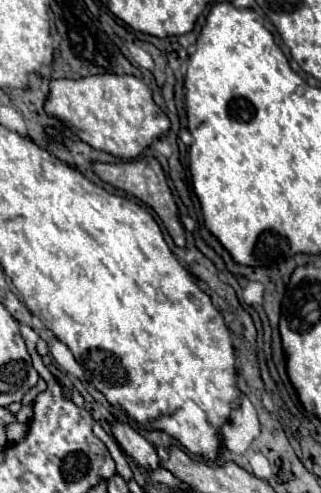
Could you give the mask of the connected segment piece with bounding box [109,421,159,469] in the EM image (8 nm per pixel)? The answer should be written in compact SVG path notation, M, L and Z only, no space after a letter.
M109 421L111 425L111 433L117 439L117 443L121 445L123 453L129 455L135 463L139 463L145 469L157 469L159 467L159 457L153 449L153 445L139 435L133 427L129 427L127 423L121 421Z

